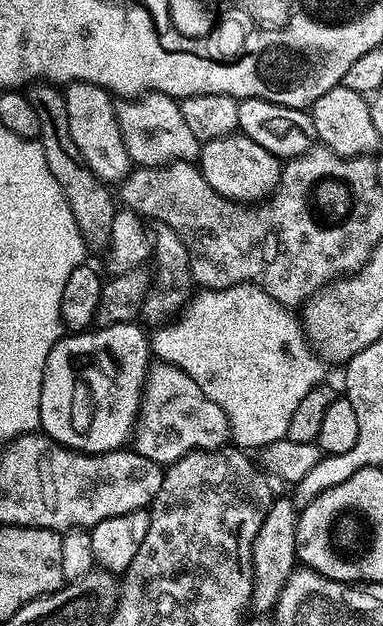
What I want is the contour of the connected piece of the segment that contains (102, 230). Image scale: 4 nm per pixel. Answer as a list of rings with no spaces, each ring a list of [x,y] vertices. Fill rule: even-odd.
[[[43,80],[27,87],[30,108],[34,108],[40,125],[39,144],[46,156],[46,164],[50,172],[54,172],[54,180],[62,188],[62,196],[66,196],[66,204],[70,204],[70,212],[74,212],[74,220],[78,230],[82,232],[85,247],[89,251],[103,251],[110,240],[110,232],[118,211],[118,202],[110,191],[109,183],[104,182],[90,168],[90,164],[78,152],[78,144],[70,136],[70,123],[66,120],[66,100],[64,91],[59,85],[49,84]]]

